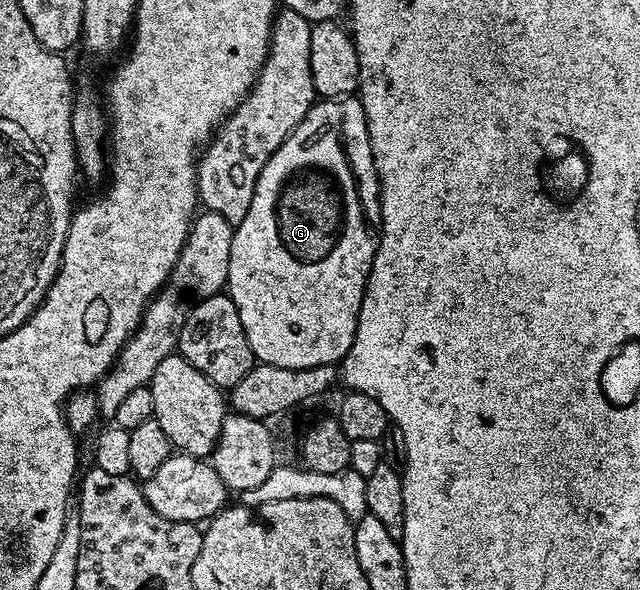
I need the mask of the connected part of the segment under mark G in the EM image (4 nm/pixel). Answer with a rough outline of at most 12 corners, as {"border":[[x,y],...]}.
{"border":[[355,95],[258,174],[227,295],[257,361],[339,365],[380,245]]}

